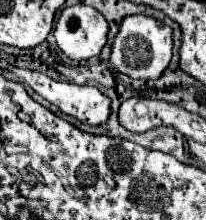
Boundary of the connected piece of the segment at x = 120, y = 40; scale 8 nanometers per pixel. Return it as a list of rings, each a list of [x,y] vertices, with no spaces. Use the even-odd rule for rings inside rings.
[[[127,16],[121,22],[121,30],[115,36],[113,48],[111,48],[111,64],[131,76],[131,78],[145,78],[145,80],[155,80],[159,78],[165,68],[169,66],[173,56],[173,28],[151,18],[151,16]]]

